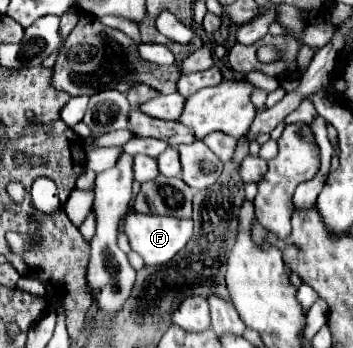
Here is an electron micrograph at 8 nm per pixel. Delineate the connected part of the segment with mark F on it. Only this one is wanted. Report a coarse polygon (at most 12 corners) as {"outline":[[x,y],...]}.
{"outline":[[126,213],[132,251],[168,263],[192,237],[192,219]]}

